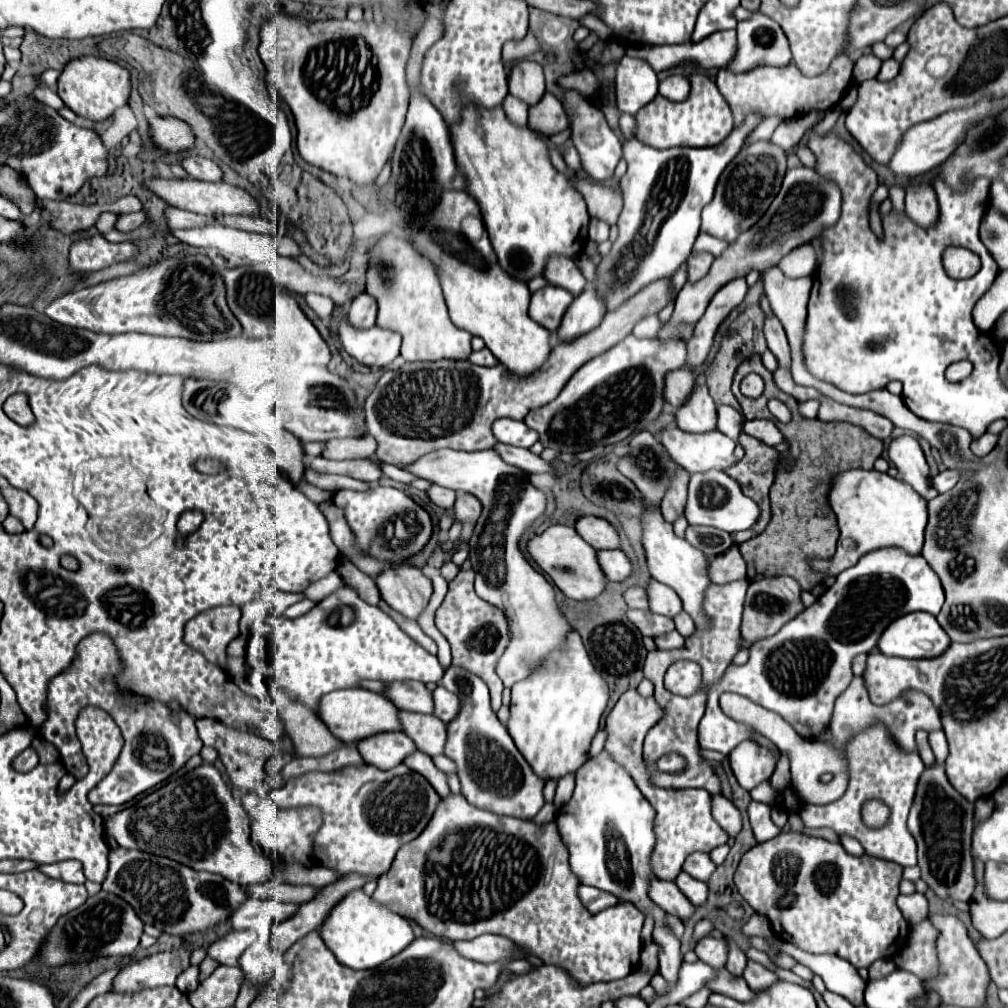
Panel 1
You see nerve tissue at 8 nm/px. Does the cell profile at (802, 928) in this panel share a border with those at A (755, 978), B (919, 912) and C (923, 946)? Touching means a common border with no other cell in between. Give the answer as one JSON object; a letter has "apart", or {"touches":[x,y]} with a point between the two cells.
{"A":"apart","B":{"touches":[900,910]},"C":{"touches":[904,944]}}

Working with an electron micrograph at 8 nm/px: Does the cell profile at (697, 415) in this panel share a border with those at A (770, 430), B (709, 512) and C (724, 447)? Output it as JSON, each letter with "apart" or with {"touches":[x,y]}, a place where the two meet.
{"A":"apart","B":"apart","C":{"touches":[691,431]}}

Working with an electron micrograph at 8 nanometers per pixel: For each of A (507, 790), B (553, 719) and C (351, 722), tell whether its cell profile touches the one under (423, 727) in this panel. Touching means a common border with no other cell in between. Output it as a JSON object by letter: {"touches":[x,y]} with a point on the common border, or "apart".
{"A":{"touches":[444,744]},"B":"apart","C":{"touches":[400,721]}}

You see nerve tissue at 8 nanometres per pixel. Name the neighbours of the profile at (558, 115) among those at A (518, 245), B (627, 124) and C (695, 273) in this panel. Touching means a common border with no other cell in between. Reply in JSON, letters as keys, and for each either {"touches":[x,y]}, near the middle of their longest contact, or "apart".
{"A":{"touches":[533,129]},"B":"apart","C":"apart"}

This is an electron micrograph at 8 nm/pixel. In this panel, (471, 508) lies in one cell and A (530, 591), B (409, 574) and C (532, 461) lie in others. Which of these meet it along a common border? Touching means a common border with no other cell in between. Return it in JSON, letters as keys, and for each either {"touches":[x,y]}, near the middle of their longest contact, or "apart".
{"A":{"touches":[471,493]},"B":"apart","C":"apart"}

